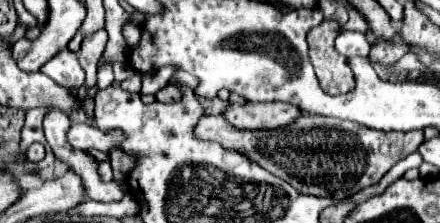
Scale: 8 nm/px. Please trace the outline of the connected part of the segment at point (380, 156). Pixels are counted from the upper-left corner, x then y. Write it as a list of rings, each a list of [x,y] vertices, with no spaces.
[[[224,115],[204,116],[200,125],[196,127],[196,137],[220,141],[226,149],[236,149],[248,157],[252,157],[260,167],[268,169],[276,177],[288,181],[292,187],[296,187],[300,193],[310,193],[318,189],[318,197],[324,199],[346,199],[362,191],[364,187],[376,185],[394,163],[404,159],[406,155],[414,153],[422,141],[424,141],[424,131],[408,131],[408,133],[384,133],[384,131],[374,131],[368,127],[362,127],[352,121],[342,121],[342,119],[328,119],[328,117],[318,117],[318,115],[302,115],[294,123],[278,129],[236,129],[232,127]]]

